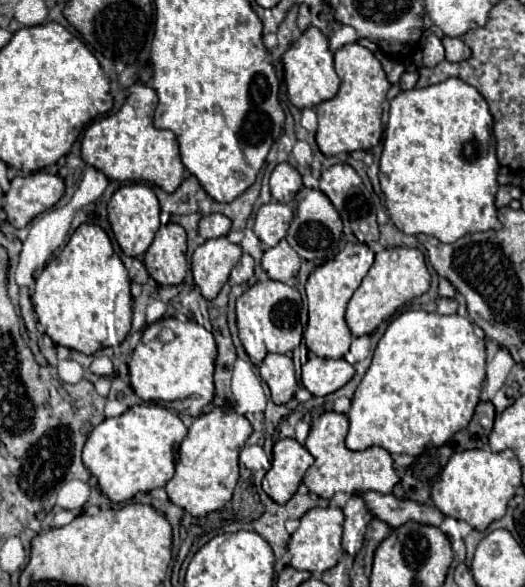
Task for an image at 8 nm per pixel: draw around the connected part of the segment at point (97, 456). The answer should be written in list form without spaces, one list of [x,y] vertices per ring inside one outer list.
[[[136,405],[124,415],[96,425],[82,449],[86,469],[98,479],[100,491],[112,503],[124,503],[136,493],[164,487],[174,475],[174,457],[188,429],[178,415],[158,405]]]

